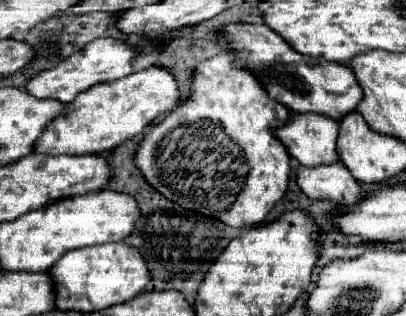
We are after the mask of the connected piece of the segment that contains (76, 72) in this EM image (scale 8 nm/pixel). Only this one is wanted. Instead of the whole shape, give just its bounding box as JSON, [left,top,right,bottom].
[25,38,137,104]

